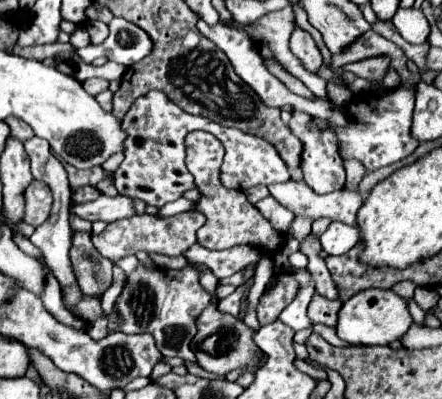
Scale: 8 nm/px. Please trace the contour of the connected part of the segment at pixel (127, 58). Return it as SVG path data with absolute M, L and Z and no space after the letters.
M114 17L109 22L109 36L103 44L89 44L87 48L77 50L77 54L85 62L93 62L95 58L107 58L123 66L133 66L139 60L143 60L153 48L153 42L149 36L135 26L133 22L127 22L125 18Z

